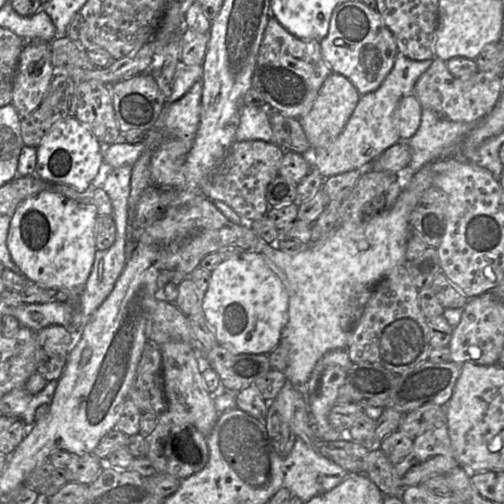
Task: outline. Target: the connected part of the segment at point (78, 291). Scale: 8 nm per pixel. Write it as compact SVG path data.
M43 191L21 202L11 216L9 225L7 247L20 273L30 282L34 282L43 288L63 290L67 293L68 303L74 311L71 329L75 337L80 334L81 329L91 318L82 314L80 297L90 275L97 251L95 245L97 217L98 214L92 207L81 205L75 200L55 192Z

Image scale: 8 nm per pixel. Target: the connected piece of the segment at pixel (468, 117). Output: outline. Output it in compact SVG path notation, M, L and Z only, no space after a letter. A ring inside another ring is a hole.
M435 57L430 67L416 82L413 95L418 99L422 108L429 108L455 122L479 122L492 111L502 92L503 88L500 77L480 71L469 77L455 77L449 72L446 62Z

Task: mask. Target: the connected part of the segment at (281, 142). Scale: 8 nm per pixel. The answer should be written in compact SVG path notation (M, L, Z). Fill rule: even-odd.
M267 110L275 144L284 151L303 154L311 149L305 132L298 119L288 117L279 111Z

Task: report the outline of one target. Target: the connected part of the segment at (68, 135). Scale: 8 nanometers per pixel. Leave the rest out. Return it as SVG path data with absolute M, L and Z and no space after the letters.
M69 116L57 121L43 137L36 149L37 165L35 175L39 178L51 183L61 183L72 186L79 192L87 190L91 185L96 185L95 179L99 175L100 168L104 163L103 145L88 127L75 116Z

